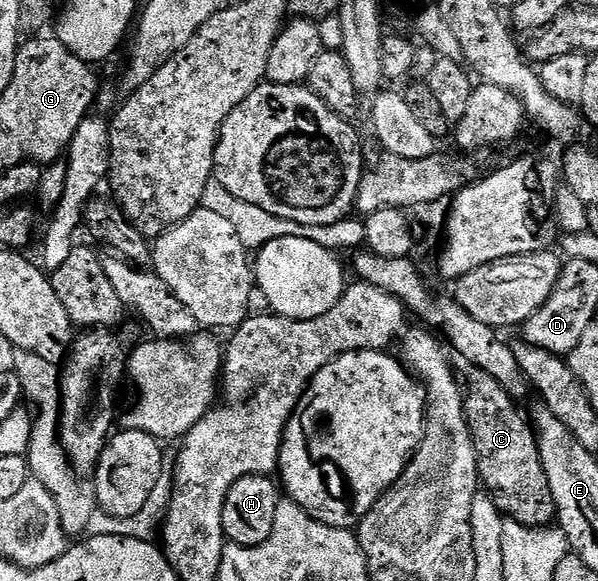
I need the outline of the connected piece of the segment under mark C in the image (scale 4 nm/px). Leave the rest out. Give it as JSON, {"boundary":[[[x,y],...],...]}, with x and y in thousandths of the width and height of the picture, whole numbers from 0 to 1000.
{"boundary":[[[761,609],[756,623],[776,668],[779,723],[796,766],[804,836],[848,895],[878,907],[915,905],[928,892],[928,869],[905,799],[893,737],[881,716],[866,709],[868,695],[823,642],[809,642],[809,635],[789,628],[774,611]]]}

